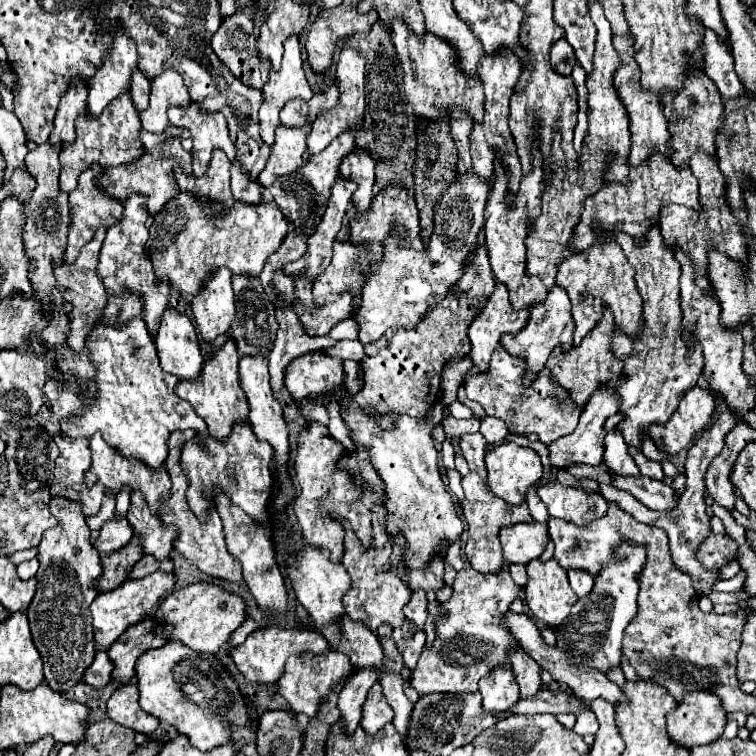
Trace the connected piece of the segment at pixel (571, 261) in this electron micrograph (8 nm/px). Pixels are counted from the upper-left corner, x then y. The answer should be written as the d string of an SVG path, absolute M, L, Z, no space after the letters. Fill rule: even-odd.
M597 242L591 246L591 250L583 250L579 254L573 254L565 258L557 270L555 284L561 286L573 304L573 318L577 324L573 344L579 346L579 342L593 330L593 326L599 322L603 314L603 304L607 304L613 310L615 324L621 326L627 334L637 336L643 330L643 300L635 286L635 270L627 262L621 246L617 242Z

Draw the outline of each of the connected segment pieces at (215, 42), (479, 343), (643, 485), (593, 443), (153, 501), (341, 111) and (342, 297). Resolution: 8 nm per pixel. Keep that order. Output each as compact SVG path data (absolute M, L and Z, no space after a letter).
M251 6L251 8L239 10L231 18L225 18L221 28L211 38L211 48L225 62L225 66L233 72L235 78L239 78L243 84L247 84L251 88L262 89L263 82L268 80L271 65L268 61L261 61L259 52L257 52L255 12L257 12L257 6Z
M497 282L493 294L487 298L487 304L479 312L479 318L475 318L475 322L471 322L469 326L469 340L473 346L469 356L473 358L475 366L479 370L487 370L491 354L499 344L501 334L521 330L527 318L529 310L513 310L507 288Z
M609 470L609 476L615 488L633 494L643 506L651 510L661 512L661 510L673 510L677 506L677 498L673 496L673 490L663 482L655 482L653 478L647 478L647 476L639 476L639 478L619 476L611 470Z
M619 378L615 382L615 386L603 386L603 390L597 390L591 396L591 402L587 402L581 418L579 418L579 426L573 434L567 434L559 440L555 440L549 446L549 464L551 468L567 468L569 464L589 464L589 466L597 466L603 460L603 438L605 438L605 420L609 416L613 416L619 410L619 394L617 394L617 386L623 378Z
M101 434L91 436L89 448L91 448L91 466L85 472L85 484L87 486L93 486L95 482L103 482L107 494L117 494L123 488L123 484L129 484L133 490L139 488L149 502L149 508L157 514L159 502L163 498L167 498L171 492L171 480L169 480L165 466L161 466L159 470L151 470L151 466L143 466L143 462L135 462L133 458L123 458L119 454L119 450L115 450L113 446L107 446L107 442L103 440Z
M355 48L341 50L335 78L337 78L337 88L339 88L339 106L335 106L335 110L323 110L323 114L319 114L319 118L315 118L315 122L311 124L311 132L307 136L309 154L321 152L325 146L329 146L335 140L335 134L339 134L343 130L357 128L363 122L363 114L365 114L365 68L363 68L363 58L359 56L359 52Z
M295 278L295 314L299 316L299 322L305 330L305 334L309 336L323 336L327 334L335 324L339 324L341 320L347 320L347 318L353 318L355 316L355 310L353 310L353 300L355 296L353 294L339 294L339 298L331 300L331 302L325 302L323 306L315 306L313 296L313 282L312 282L312 296L311 296L311 282L307 278Z

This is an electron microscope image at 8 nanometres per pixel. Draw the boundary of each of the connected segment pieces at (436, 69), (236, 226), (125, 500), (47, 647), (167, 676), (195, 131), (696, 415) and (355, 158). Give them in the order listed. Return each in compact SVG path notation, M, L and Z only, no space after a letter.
M393 18L391 30L395 34L393 42L405 70L405 94L415 110L415 116L419 120L437 120L439 116L449 114L449 108L453 104L469 104L469 116L473 118L473 122L481 122L485 98L483 84L475 82L475 78L467 78L467 74L459 70L459 58L455 58L455 50L451 50L447 42L443 42L429 30L425 30L423 36L417 36L401 18Z
M179 192L151 218L147 254L157 278L165 280L167 276L179 292L195 296L207 282L207 274L219 264L233 270L233 274L259 276L265 260L281 246L285 236L287 220L275 202L235 202L231 208L219 210L219 206L199 202L193 194Z
M124 487L116 497L116 507L115 507L115 514L116 516L119 515L121 518L126 518L127 511L130 504L130 494L129 487Z
M51 498L49 510L59 524L53 530L47 530L39 544L37 560L41 566L35 576L37 592L27 608L27 618L35 648L43 658L45 682L53 692L65 694L83 680L85 670L91 666L97 652L89 606L99 596L97 580L103 572L99 552L89 542L89 526L81 506L71 502L57 504L57 500Z
M167 642L157 650L145 650L135 664L135 672L141 710L185 734L199 750L227 744L229 724L249 724L245 696L215 654L195 652L183 642Z
M199 104L191 106L171 106L167 115L173 126L183 126L193 134L193 174L203 176L211 160L211 152L221 148L229 160L235 158L235 144L229 138L227 120L221 112L205 114Z
M691 388L683 398L675 414L663 426L651 426L651 440L663 448L667 454L677 454L689 448L699 432L703 432L715 410L715 396L705 388Z
M361 148L347 154L339 166L339 174L349 182L357 182L353 204L357 210L365 212L371 204L375 184L375 160L371 158L371 152L367 148Z

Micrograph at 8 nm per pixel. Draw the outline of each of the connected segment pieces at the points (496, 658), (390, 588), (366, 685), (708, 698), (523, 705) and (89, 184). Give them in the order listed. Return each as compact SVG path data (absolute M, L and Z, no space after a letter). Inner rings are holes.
M465 566L457 572L451 598L441 602L447 618L437 622L435 642L423 646L417 668L411 672L409 686L421 696L431 692L475 692L479 678L495 666L503 664L511 668L509 654L517 650L519 644L503 626L503 614L521 590L523 588L511 580L507 570L481 574L471 566Z
M345 524L345 554L341 564L351 576L351 588L343 596L345 614L351 618L361 620L369 630L377 630L379 624L389 622L393 628L403 624L403 606L411 598L409 586L401 580L397 574L397 564L391 560L391 546L403 544L403 536L389 536L383 550L377 550L375 546L363 546L361 540L355 536L349 524ZM389 564L389 566L387 566Z
M359 670L347 684L343 686L339 694L339 710L345 718L345 730L351 734L359 726L361 720L361 708L367 698L369 688L379 680L379 674L375 670Z
M709 690L685 694L683 702L667 714L667 732L673 742L693 748L715 742L727 722L727 712Z
M539 690L535 698L519 698L513 714L561 714L561 712L579 712L589 710L589 704L579 702L575 696L565 696L565 692Z
M89 166L79 176L79 186L69 192L69 210L71 210L71 224L67 230L67 246L65 246L65 262L75 262L81 248L91 242L95 230L99 226L113 226L119 222L123 214L123 204L103 192L103 188L97 184L97 176L101 174L101 166Z

